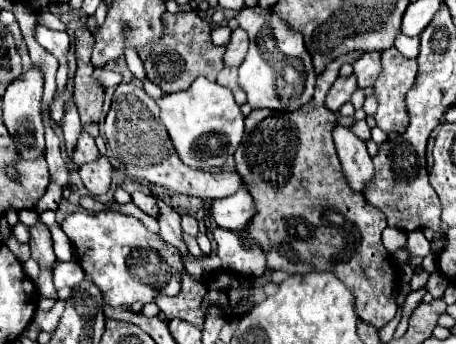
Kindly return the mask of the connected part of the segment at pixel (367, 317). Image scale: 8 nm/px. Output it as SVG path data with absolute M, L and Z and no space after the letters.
M348 54L348 58L338 58L318 76L314 96L308 104L294 112L286 110L252 110L244 122L244 136L234 154L236 172L248 182L248 192L256 202L256 216L250 222L248 236L266 252L268 266L274 270L284 270L288 274L306 272L332 272L338 276L354 296L354 308L362 322L382 328L396 316L396 294L398 276L392 256L384 250L382 230L388 226L384 212L368 204L362 196L354 194L342 174L342 166L332 142L332 130L336 126L336 114L324 106L324 98L338 78L338 70L344 62L354 62L362 54Z

